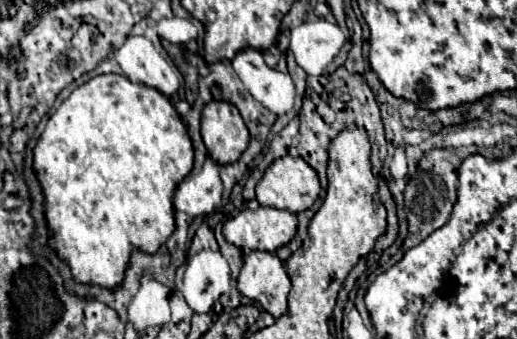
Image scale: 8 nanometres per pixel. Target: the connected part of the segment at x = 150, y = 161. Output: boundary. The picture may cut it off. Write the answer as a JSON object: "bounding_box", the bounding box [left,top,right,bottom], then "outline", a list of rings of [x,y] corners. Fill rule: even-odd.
{"bounding_box":[33,73,193,289],"outline":[[[107,73],[107,75],[97,75],[97,77],[89,79],[87,83],[83,83],[81,87],[77,87],[61,103],[61,107],[49,117],[45,131],[37,139],[37,145],[33,149],[33,169],[35,169],[35,175],[37,175],[41,189],[43,189],[45,219],[47,219],[47,227],[53,235],[53,239],[49,239],[49,247],[57,253],[57,257],[61,261],[65,261],[69,265],[77,283],[99,285],[105,289],[117,289],[123,283],[123,277],[125,277],[125,271],[129,267],[129,259],[131,259],[131,253],[135,247],[143,253],[157,253],[157,249],[173,235],[173,231],[175,231],[173,193],[175,193],[177,185],[193,169],[193,143],[191,143],[191,137],[187,135],[187,127],[181,123],[179,113],[175,111],[175,107],[169,103],[169,99],[163,93],[159,93],[153,87],[141,85],[141,83],[131,83],[125,75]]]}

